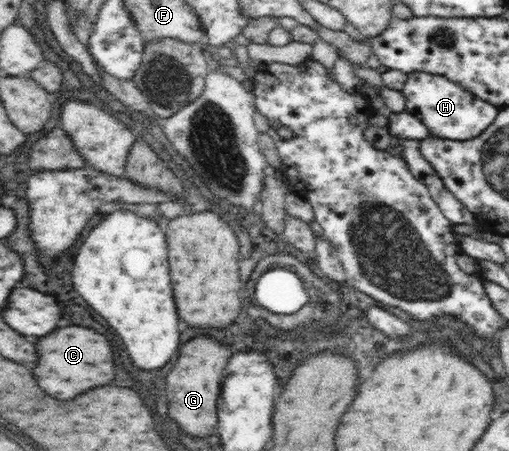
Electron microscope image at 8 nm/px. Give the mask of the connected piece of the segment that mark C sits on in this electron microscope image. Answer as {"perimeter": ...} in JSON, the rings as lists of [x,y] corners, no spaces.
{"perimeter":[[[61,327],[37,341],[39,361],[33,369],[37,383],[47,395],[67,401],[89,389],[101,387],[107,381],[115,381],[115,355],[111,341],[87,327]]]}

